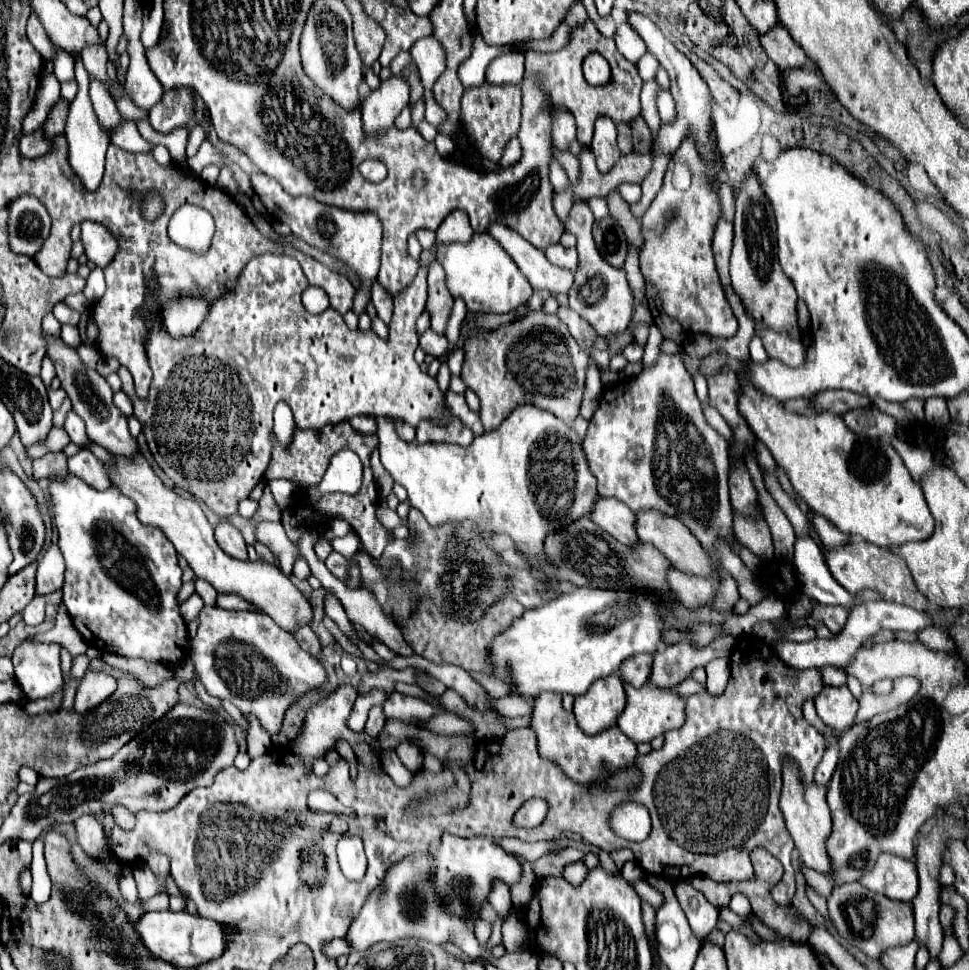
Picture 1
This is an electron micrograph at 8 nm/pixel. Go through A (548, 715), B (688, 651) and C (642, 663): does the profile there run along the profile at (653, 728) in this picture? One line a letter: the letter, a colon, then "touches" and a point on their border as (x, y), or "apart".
A: touches (625, 735)
B: touches (660, 687)
C: touches (635, 686)

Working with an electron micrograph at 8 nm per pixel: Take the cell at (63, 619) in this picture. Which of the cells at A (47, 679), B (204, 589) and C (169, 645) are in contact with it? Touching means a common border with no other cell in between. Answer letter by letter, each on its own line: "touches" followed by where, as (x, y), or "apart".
A: touches (45, 643)
B: apart
C: touches (76, 627)

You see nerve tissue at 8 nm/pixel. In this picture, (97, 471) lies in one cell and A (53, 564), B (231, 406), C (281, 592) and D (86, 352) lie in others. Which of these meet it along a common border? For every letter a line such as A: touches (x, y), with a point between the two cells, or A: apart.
A: apart
B: apart
C: touches (107, 474)
D: apart

